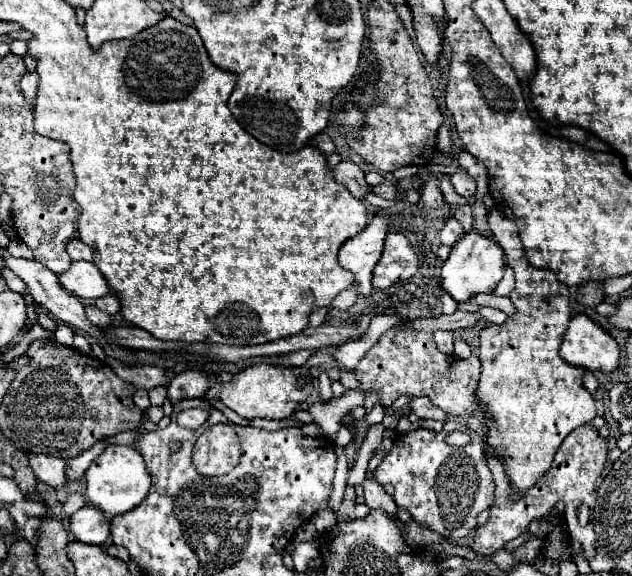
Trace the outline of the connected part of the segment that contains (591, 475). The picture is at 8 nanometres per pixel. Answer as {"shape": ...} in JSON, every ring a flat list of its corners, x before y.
{"shape":[[585,424,581,428,577,428,575,432,571,432,563,446,559,448,557,456,555,456,555,462,551,466,551,470,537,480,537,484,533,488,527,490,527,494,523,498,519,498,517,502,513,502,509,498,509,494,513,494,513,488,509,486,509,480,503,472,503,462,499,462,497,458,493,458,489,446,485,446,485,454,487,454,487,462,489,462,489,468,495,476,495,504,491,506,491,518,485,526,477,526,477,530,473,532,473,540,469,542,469,548,475,552,475,554,481,554,481,556,491,556,495,554,497,550,505,548,507,542,511,542,513,538,517,538,519,534,525,532,525,526,529,526,529,522,537,520,537,518,543,518,555,504,557,500,563,500,565,506,567,506,567,526,569,526,569,534,571,538,579,540,583,544,583,550,585,550,585,556,591,558,595,554,595,532,593,532,593,524,589,526,579,526,579,520,577,520,577,506,581,502,585,502,589,508,595,506,595,500,597,500,597,494,595,494,595,482,601,474,601,470,606,467,607,454,608,454,608,438,599,438,597,430,591,426,591,424]]}

